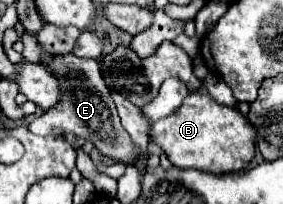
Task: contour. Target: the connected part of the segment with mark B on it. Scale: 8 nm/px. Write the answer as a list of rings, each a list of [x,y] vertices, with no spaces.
[[[191,92],[177,112],[153,122],[149,130],[151,142],[157,144],[177,168],[229,174],[243,170],[255,156],[255,130],[251,124],[245,122],[237,108],[223,106],[209,94]]]

